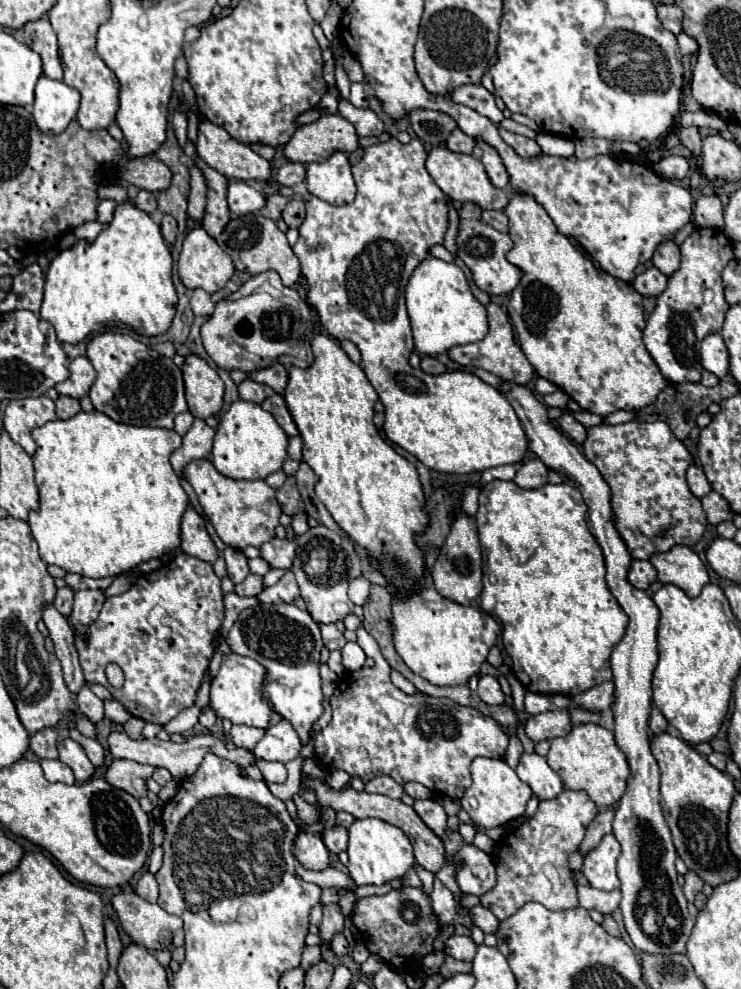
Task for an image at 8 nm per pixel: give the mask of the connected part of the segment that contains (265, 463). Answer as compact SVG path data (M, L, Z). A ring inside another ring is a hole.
M237 399L217 427L213 443L213 465L219 473L231 479L265 479L283 467L287 459L287 441L289 437L269 411L257 403Z

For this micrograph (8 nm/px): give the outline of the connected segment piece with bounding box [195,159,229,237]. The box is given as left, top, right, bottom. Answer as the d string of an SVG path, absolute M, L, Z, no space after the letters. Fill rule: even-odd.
M201 159L195 161L195 165L205 173L207 179L207 207L201 225L211 237L219 237L223 227L229 223L229 207L227 207L227 185L229 181L217 173L215 169L209 169Z

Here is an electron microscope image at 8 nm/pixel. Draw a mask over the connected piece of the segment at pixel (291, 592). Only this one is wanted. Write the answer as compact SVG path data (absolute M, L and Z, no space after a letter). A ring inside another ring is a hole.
M287 571L273 587L267 587L259 593L261 603L293 603L299 597L299 587L293 577L293 571Z

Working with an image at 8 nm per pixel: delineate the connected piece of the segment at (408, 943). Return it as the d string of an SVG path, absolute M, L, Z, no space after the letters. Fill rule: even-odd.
M417 887L393 889L379 897L361 897L351 919L361 931L367 949L399 973L419 973L423 959L433 951L433 941L439 935L439 921L433 913L431 897Z

